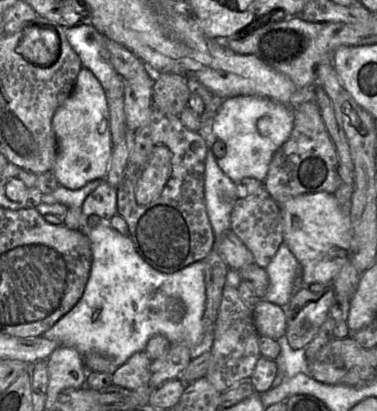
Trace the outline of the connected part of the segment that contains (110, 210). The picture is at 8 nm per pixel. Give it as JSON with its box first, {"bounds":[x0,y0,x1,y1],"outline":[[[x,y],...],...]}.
{"bounds":[78,178,117,235],"outline":[[[105,178],[101,179],[98,187],[86,197],[81,206],[82,214],[78,230],[86,235],[91,230],[87,226],[87,220],[90,215],[97,215],[101,221],[108,220],[117,213],[117,187],[110,185]]]}

